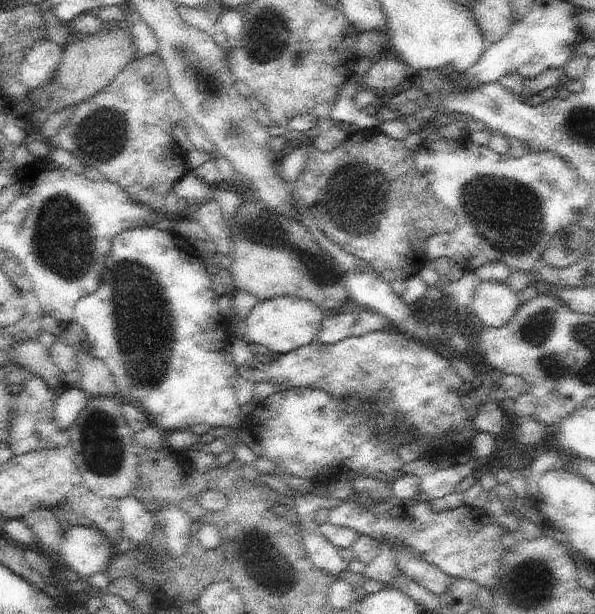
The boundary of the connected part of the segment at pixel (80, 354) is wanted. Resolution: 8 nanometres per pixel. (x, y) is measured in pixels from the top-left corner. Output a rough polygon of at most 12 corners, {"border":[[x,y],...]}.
{"border":[[76,350],[78,388],[90,398],[118,396],[116,382],[88,350]]}

